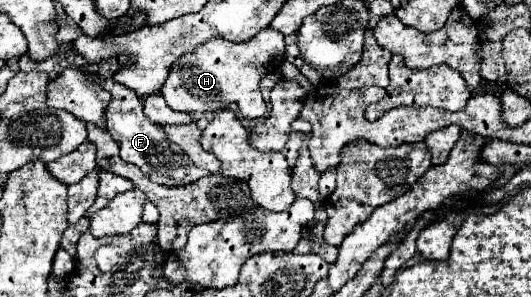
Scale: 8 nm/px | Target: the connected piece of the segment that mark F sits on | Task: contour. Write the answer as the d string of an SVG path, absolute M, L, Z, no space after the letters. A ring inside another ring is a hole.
M84 72L84 74L86 74L88 82L102 84L102 88L106 92L110 92L110 96L112 96L112 100L106 108L106 130L114 138L114 142L118 142L120 156L124 162L138 166L152 182L158 182L164 186L184 186L184 184L200 180L202 176L208 176L206 170L200 170L190 162L190 158L186 156L186 152L178 144L174 144L166 138L166 132L162 126L152 124L144 116L142 102L134 94L134 90L130 90L130 88L126 88L114 80L98 78L96 74L88 74L88 72Z

